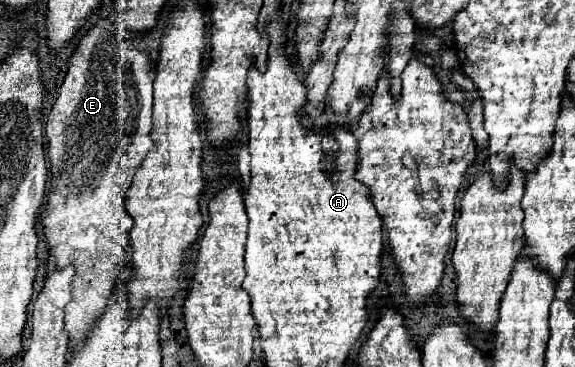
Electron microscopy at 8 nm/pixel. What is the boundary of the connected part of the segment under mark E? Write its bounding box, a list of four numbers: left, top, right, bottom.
[43,17,153,349]

